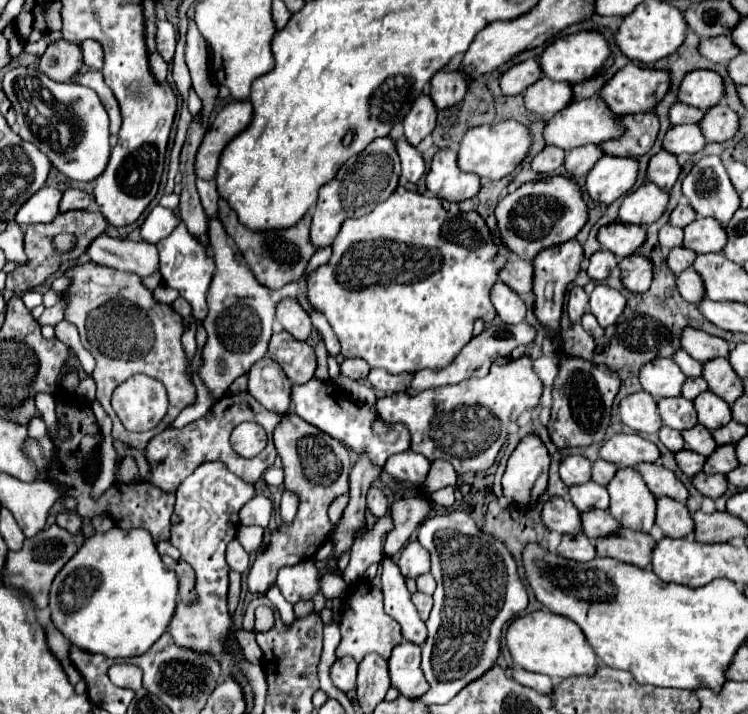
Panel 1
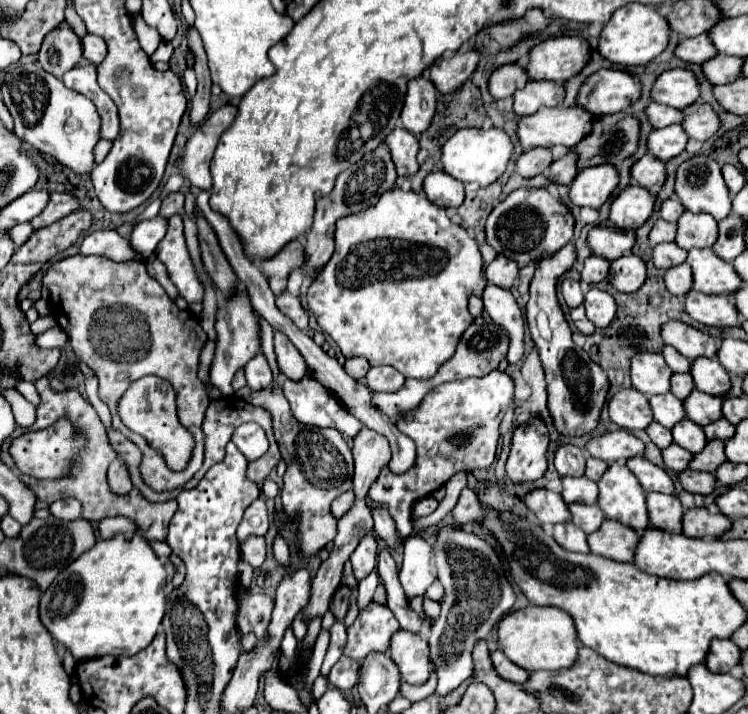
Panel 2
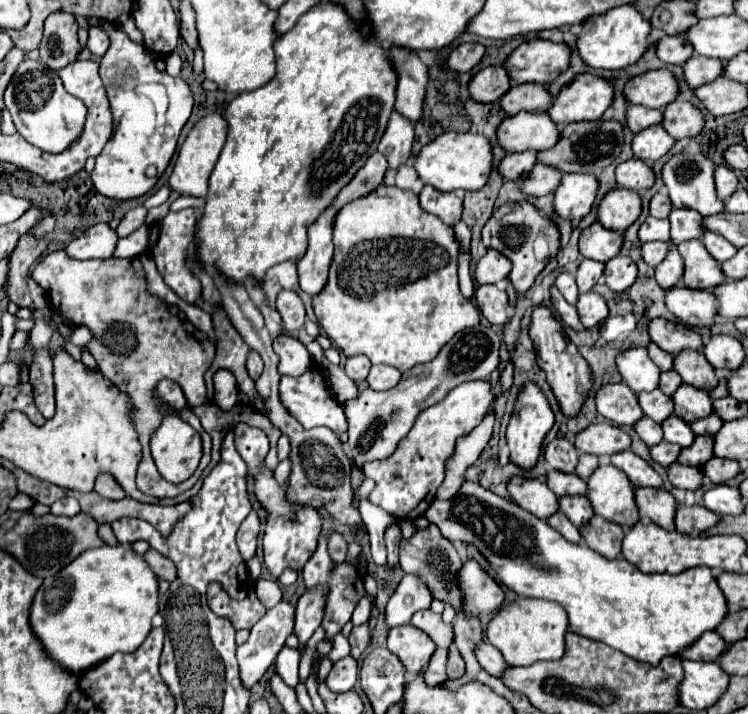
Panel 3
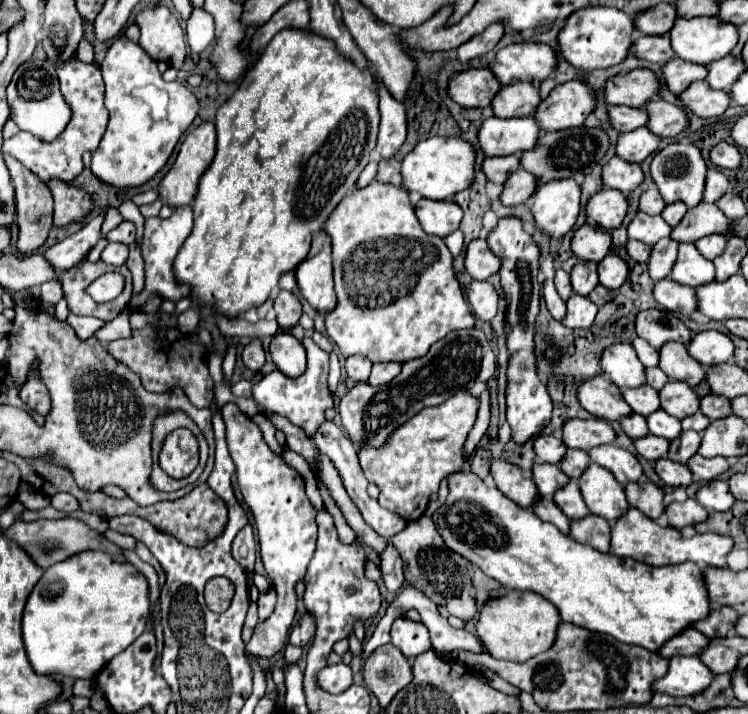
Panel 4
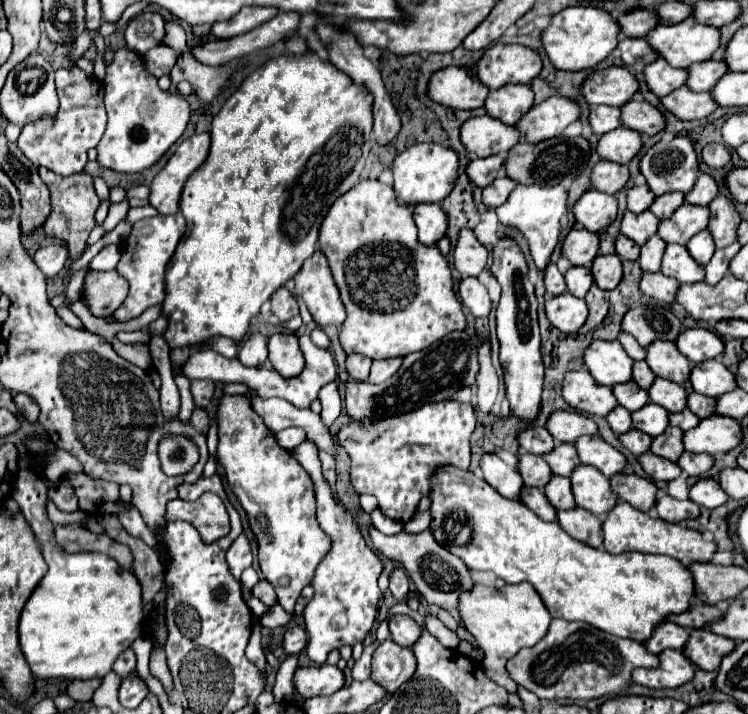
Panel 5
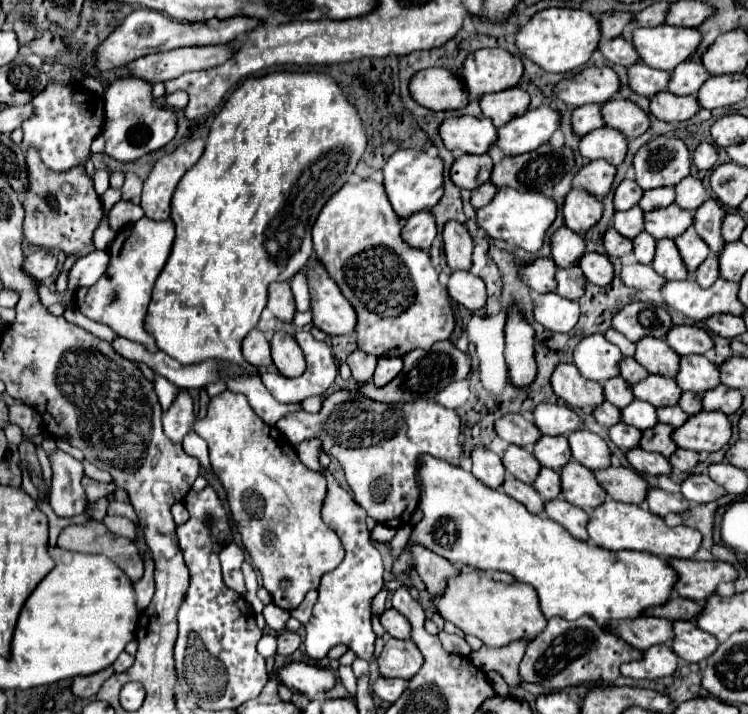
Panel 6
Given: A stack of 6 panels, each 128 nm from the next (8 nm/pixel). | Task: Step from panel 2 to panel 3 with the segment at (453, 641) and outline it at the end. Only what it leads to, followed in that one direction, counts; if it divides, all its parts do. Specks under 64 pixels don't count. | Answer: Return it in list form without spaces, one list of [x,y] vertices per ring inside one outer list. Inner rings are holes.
[[[468,558],[456,574],[458,588],[462,590],[462,612],[464,616],[488,616],[500,610],[504,602],[504,590],[496,580],[480,568],[474,558]],[[452,644],[448,646],[448,662],[446,662],[446,674],[448,678],[460,678],[464,674],[464,660],[458,652],[458,648]]]

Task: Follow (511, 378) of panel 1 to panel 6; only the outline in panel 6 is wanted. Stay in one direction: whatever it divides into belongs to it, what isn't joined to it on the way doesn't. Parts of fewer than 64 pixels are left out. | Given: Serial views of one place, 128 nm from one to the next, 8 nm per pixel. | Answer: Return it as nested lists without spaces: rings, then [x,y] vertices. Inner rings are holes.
[[[338,390],[324,400],[324,406],[318,414],[300,410],[280,418],[276,428],[288,438],[292,446],[312,436],[320,436],[324,452],[338,458],[340,466],[344,468],[354,500],[368,512],[368,516],[390,528],[400,528],[406,524],[406,520],[410,522],[412,512],[418,506],[418,458],[422,454],[430,454],[460,466],[462,456],[460,414],[432,400],[376,404],[374,400],[354,398],[348,390]]]

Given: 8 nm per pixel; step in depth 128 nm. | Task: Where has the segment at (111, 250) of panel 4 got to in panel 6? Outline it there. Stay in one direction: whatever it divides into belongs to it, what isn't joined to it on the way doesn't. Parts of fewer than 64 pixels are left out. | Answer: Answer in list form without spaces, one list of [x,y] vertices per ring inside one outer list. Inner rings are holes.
[[[94,250],[94,252],[82,256],[70,270],[68,288],[78,290],[82,286],[96,284],[96,280],[106,272],[108,260],[110,260],[108,250]]]

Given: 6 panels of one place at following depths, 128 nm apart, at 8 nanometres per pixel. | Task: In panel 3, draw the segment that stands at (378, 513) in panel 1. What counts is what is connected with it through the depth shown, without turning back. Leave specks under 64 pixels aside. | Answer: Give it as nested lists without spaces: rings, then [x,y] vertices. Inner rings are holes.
[[[394,522],[388,526],[388,530],[384,532],[386,538],[386,548],[388,548],[388,566],[396,566],[398,564],[398,548],[400,548],[400,540],[402,540],[402,530],[400,524]]]

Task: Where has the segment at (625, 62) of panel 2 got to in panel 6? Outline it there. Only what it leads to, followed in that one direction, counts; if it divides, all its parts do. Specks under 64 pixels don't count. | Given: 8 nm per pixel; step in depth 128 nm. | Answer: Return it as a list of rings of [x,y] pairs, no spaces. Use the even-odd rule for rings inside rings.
[[[548,8],[534,14],[516,34],[520,54],[536,62],[546,72],[570,72],[584,66],[600,42],[598,18],[586,10],[574,8]]]

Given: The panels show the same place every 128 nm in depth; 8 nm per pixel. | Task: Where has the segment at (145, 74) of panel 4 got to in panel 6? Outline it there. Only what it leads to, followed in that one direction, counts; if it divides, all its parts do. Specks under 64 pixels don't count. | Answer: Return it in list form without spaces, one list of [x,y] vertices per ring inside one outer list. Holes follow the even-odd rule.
[[[122,76],[116,78],[110,86],[106,86],[104,110],[106,110],[106,122],[102,136],[106,140],[106,154],[118,162],[134,162],[150,152],[160,150],[176,136],[178,118],[174,110],[154,102],[152,84],[146,84],[140,78]]]

